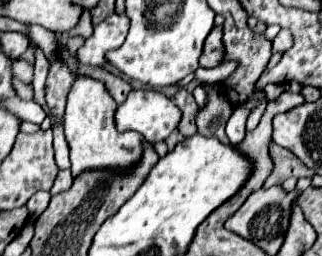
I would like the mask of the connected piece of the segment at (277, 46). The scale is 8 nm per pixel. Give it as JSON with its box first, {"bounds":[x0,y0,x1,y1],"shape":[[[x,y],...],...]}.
{"bounds":[272,29,293,53],"shape":[[[281,29],[272,42],[272,53],[285,52],[293,45],[293,38],[289,30]]]}

